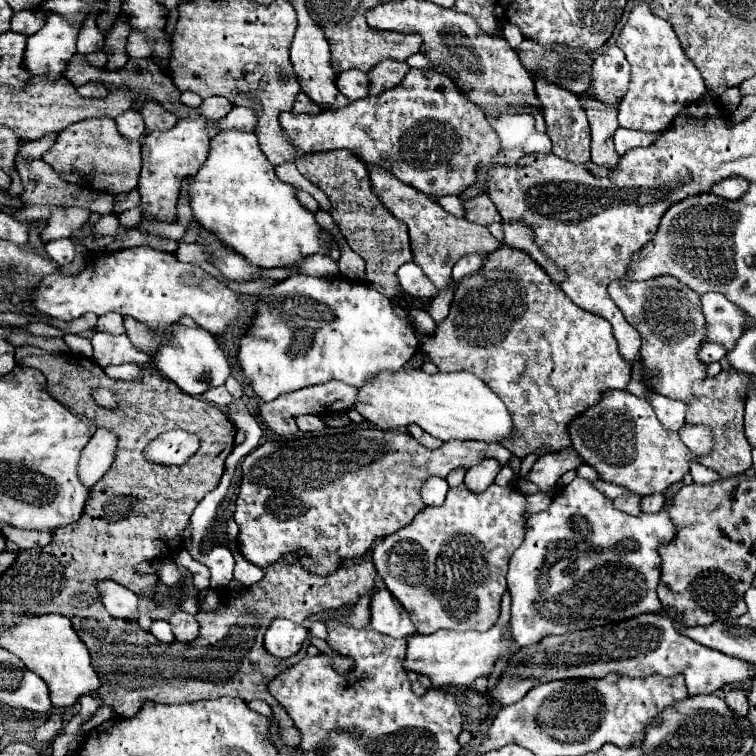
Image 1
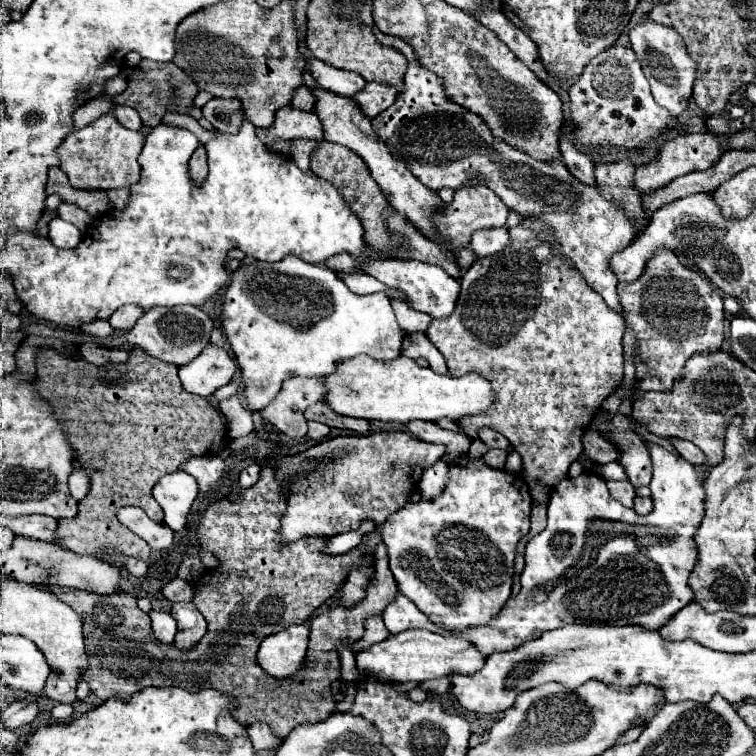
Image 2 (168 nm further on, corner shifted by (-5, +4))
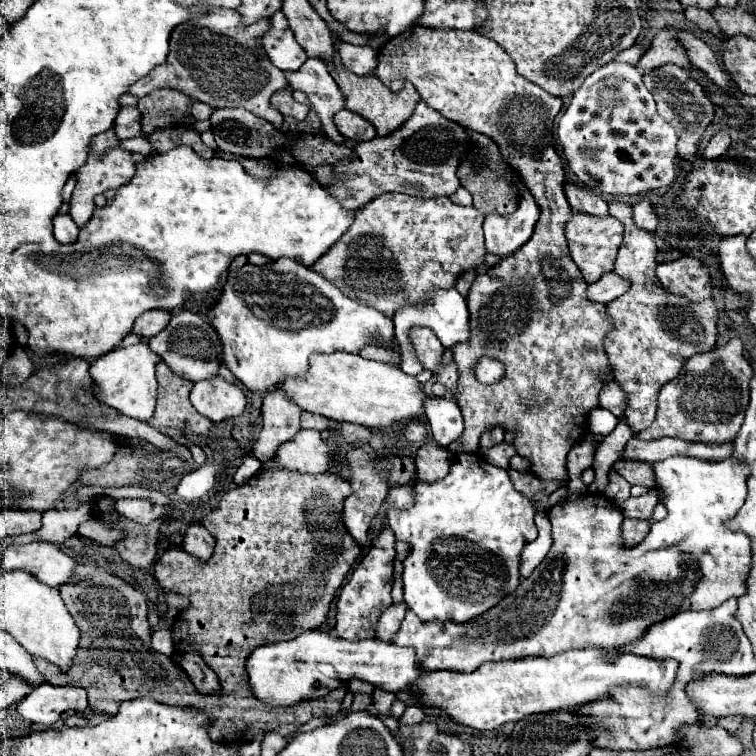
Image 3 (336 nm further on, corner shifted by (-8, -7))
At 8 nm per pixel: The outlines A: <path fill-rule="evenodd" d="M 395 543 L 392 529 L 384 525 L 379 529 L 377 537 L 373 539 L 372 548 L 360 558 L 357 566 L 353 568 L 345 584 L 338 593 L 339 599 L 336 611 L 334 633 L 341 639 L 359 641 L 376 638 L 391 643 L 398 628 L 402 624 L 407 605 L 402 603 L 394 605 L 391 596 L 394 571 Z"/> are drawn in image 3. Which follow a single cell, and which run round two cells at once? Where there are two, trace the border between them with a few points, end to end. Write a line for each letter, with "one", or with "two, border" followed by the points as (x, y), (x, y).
A: two, border (392, 604), (379, 615), (374, 630), (374, 637)

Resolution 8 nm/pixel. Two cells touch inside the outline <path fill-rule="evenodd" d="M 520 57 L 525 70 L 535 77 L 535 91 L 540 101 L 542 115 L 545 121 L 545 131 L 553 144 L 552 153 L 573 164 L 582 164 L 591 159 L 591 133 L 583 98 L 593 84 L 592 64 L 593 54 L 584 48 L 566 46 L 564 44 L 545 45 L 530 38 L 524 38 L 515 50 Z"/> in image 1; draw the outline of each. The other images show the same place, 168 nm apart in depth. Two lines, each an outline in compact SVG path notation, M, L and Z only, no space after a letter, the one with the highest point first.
M524 38L515 50L520 57L522 66L535 78L544 79L546 83L564 88L578 97L584 97L593 84L593 54L584 48L566 46L564 44L545 45L530 38Z
M535 79L535 91L540 101L545 121L545 131L553 144L552 153L573 164L582 164L591 159L591 133L582 97L546 83L544 79Z

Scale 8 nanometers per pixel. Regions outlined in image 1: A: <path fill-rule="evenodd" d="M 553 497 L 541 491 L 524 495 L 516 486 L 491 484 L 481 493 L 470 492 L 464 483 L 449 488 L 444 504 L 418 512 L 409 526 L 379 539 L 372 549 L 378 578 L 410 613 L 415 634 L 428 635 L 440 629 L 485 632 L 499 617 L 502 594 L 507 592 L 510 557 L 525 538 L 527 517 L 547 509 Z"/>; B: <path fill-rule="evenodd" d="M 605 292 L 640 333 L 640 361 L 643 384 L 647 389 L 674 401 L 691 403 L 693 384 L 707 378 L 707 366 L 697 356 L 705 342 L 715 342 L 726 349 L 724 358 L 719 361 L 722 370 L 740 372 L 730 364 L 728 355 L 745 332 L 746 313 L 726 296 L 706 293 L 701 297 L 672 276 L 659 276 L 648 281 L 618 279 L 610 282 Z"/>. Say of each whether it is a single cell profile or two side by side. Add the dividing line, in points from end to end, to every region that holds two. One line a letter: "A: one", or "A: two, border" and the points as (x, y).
A: one
B: two, border (700, 296), (700, 308), (705, 321), (704, 342)

